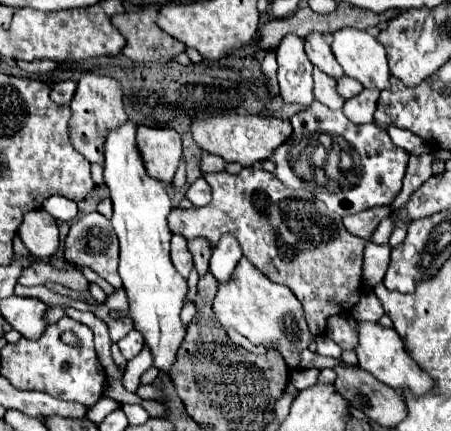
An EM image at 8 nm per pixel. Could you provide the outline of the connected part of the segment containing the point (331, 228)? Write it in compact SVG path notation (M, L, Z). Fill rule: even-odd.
M259 164L247 166L247 168L243 168L243 170L241 170L239 174L235 174L235 176L229 174L229 172L211 172L211 174L203 174L203 178L205 178L205 180L211 184L211 188L213 188L213 200L211 200L205 208L195 208L195 206L189 208L189 210L173 208L173 214L171 214L171 218L169 218L169 226L171 226L171 232L173 232L173 234L183 234L185 238L205 236L205 238L211 242L211 246L215 246L217 240L219 240L225 232L235 234L235 238L237 238L239 244L241 244L243 256L247 256L247 258L249 258L249 260L251 260L251 262L253 262L253 264L255 264L263 274L267 274L269 280L273 280L273 282L277 282L277 284L285 284L285 286L289 286L289 288L293 290L293 294L297 296L297 300L303 304L305 320L307 320L307 326L309 326L309 330L311 330L313 336L323 334L323 330L325 330L325 322L327 322L329 316L335 316L335 314L349 314L349 312L353 312L355 304L359 302L361 288L363 288L363 282L361 282L361 272L363 272L363 248L365 248L365 244L367 244L369 240L349 234L349 232L343 228L341 216L335 214L335 212L329 212L329 210L323 206L323 202L319 202L319 200L317 200L309 190L287 190L287 188L285 188L277 178L275 178L275 174L269 174L269 172L261 170Z

